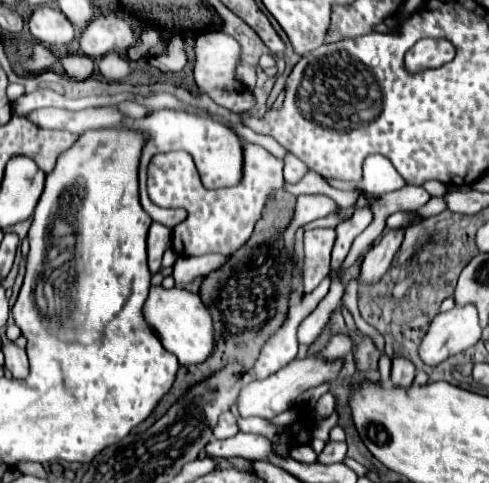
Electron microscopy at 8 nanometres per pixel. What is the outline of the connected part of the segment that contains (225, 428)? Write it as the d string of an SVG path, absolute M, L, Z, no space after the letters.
M225 411L221 417L219 417L219 421L217 421L217 425L213 427L213 437L223 437L223 439L227 439L227 437L233 437L233 435L237 435L239 433L239 429L237 429L237 423L235 423L235 417L229 413L229 411Z

